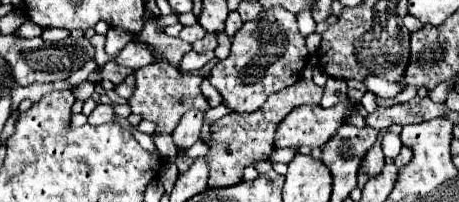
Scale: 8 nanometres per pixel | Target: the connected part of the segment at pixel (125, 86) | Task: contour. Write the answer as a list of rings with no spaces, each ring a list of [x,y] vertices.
[[[135,74],[127,76],[125,82],[117,84],[117,86],[115,86],[115,92],[117,92],[121,98],[131,98],[131,94],[135,92]]]

